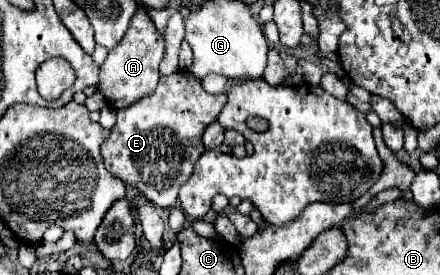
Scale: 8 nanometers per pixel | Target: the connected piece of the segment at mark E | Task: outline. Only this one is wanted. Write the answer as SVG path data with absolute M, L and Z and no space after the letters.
M178 71L168 77L162 75L152 95L116 111L116 123L102 143L106 169L142 191L154 205L174 207L178 189L186 183L198 155L204 151L202 133L208 123L216 121L224 105L226 95L206 93L192 73Z

